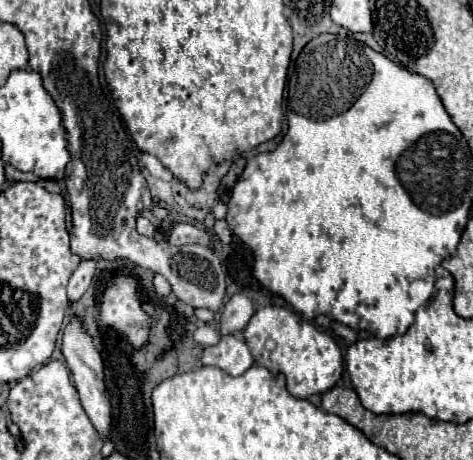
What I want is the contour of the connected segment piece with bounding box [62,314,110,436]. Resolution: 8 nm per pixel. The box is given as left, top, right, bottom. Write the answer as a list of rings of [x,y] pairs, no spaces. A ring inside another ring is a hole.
[[[72,316],[68,326],[64,326],[64,336],[62,336],[62,354],[64,354],[64,362],[72,372],[72,380],[74,386],[80,394],[80,402],[88,414],[88,418],[92,420],[92,424],[96,426],[96,430],[104,436],[110,430],[110,400],[106,396],[106,386],[104,386],[104,366],[102,366],[102,358],[100,352],[94,346],[94,338],[88,334],[88,330],[84,328],[84,322],[80,316]]]

